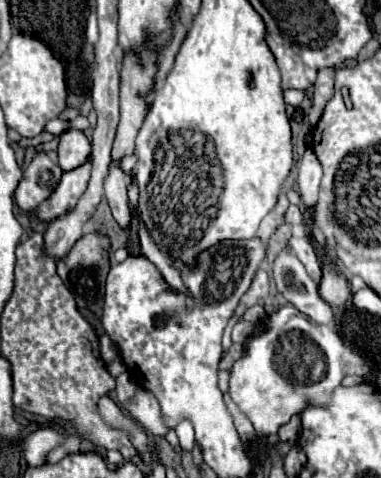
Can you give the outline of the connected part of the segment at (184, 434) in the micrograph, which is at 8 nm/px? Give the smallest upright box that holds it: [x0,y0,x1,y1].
[175,420,195,450]

